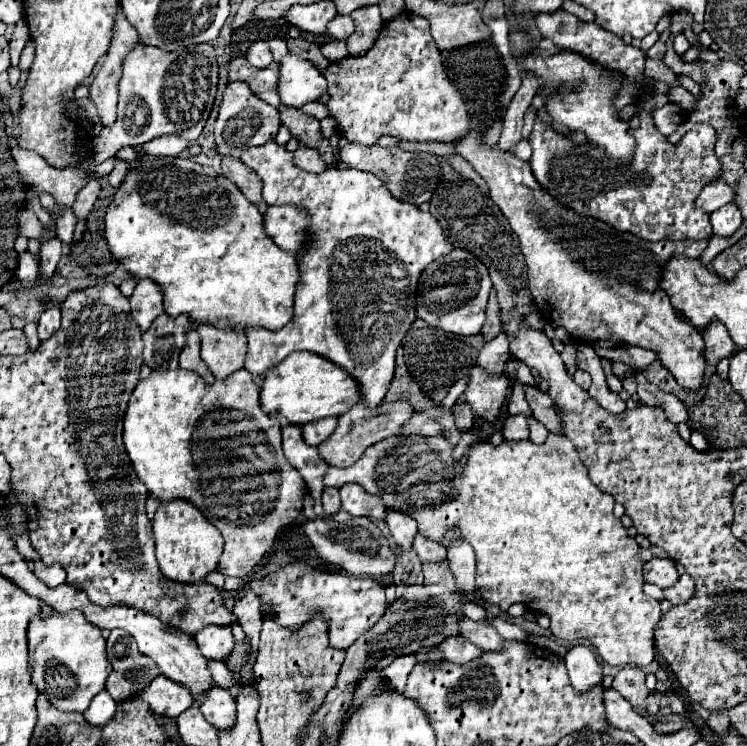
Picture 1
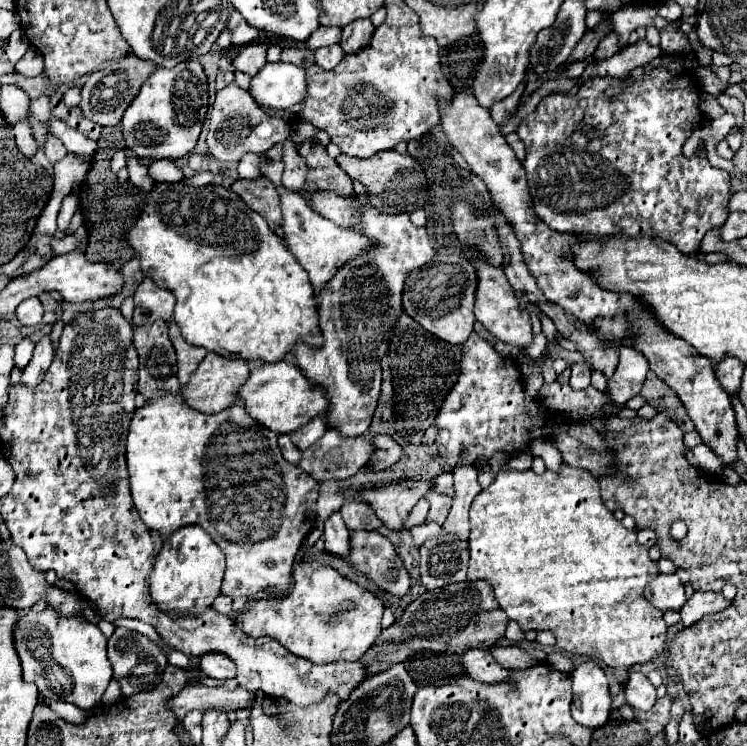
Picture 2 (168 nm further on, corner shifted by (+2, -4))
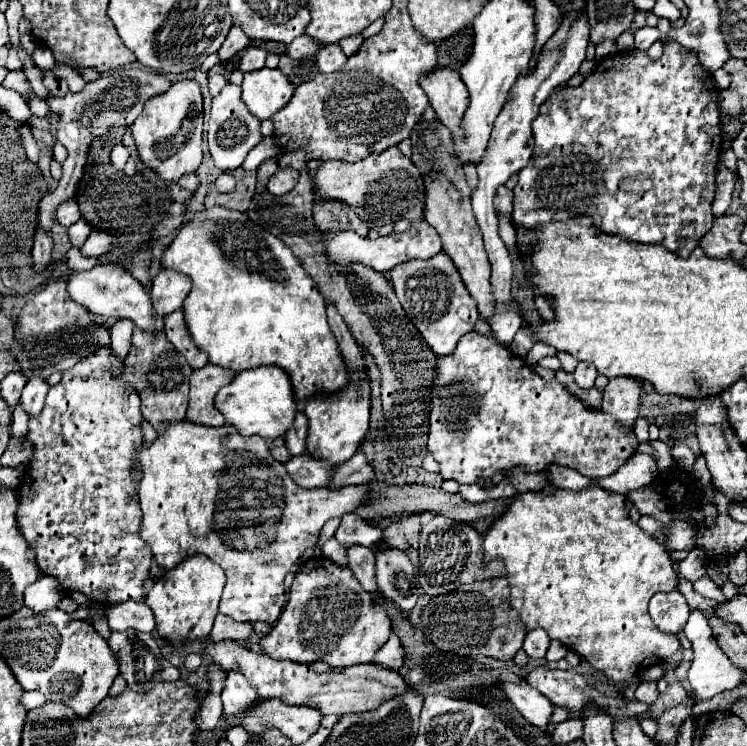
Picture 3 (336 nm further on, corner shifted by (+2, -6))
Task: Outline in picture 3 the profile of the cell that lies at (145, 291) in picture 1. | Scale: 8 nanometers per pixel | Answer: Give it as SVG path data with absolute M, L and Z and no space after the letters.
M159 271L151 283L153 317L167 317L169 313L181 309L185 295L189 293L189 279L177 271Z

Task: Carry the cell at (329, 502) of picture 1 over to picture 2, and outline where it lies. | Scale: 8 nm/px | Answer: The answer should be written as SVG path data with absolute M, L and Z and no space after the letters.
M333 513L327 521L325 521L325 549L333 555L339 557L347 557L349 555L349 529L345 527L341 513Z

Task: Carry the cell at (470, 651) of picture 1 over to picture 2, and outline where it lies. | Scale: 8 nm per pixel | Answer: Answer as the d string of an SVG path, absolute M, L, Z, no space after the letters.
M469 649L467 653L461 655L465 671L469 677L481 681L481 683L499 683L499 681L509 681L509 671L505 671L489 651L485 649Z

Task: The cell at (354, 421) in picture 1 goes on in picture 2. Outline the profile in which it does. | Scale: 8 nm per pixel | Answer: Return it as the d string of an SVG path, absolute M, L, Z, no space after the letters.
M327 429L325 435L311 445L309 449L303 451L301 461L299 461L299 469L303 469L307 475L315 477L315 481L329 481L329 479L349 479L353 477L373 455L373 447L371 447L371 433L365 433L363 437L341 437L341 433L337 433L335 429Z

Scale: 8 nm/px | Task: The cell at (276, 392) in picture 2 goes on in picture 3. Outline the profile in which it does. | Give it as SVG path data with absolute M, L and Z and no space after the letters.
M255 367L237 373L233 383L225 385L215 397L217 409L223 413L229 425L237 427L241 435L261 435L265 439L281 437L289 431L297 415L297 399L289 381L289 375L277 367Z

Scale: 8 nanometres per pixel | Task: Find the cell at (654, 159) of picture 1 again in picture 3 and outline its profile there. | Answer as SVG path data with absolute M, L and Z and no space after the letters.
M667 43L657 61L651 61L645 51L633 49L605 57L597 67L579 87L557 87L541 105L533 121L535 155L519 171L513 189L513 221L533 229L585 215L607 235L661 243L675 255L689 257L715 221L711 205L723 131L713 79L697 63L697 55L685 51L679 43Z

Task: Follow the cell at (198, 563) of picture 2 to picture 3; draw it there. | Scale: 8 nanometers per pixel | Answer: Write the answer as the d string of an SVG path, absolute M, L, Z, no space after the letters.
M201 553L189 555L177 567L167 569L163 577L151 587L147 593L145 603L151 607L155 621L157 621L157 631L161 637L169 639L173 645L183 643L185 639L203 639L211 633L213 619L217 615L217 605L221 599L221 591L225 585L225 571L217 563L211 563Z

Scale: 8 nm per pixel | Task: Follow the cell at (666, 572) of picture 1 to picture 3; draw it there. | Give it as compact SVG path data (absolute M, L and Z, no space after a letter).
M675 587L669 593L655 593L649 601L649 613L655 625L665 633L679 633L689 617L689 605L683 593Z

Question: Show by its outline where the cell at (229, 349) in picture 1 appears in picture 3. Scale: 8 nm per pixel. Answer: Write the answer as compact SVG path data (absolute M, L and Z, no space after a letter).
M207 363L201 369L195 369L189 379L189 409L187 419L199 425L225 425L225 417L215 407L215 395L221 387L235 379L235 371Z

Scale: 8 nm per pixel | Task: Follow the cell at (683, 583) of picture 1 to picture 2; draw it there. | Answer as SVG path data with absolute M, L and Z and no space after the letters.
M695 591L693 597L681 609L683 625L685 627L687 625L695 625L697 621L701 621L701 617L713 615L713 613L721 613L729 605L731 605L731 601L725 599L723 593L703 593L703 591Z

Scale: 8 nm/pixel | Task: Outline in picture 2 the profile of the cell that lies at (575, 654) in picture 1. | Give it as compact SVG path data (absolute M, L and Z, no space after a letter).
M585 661L571 673L571 679L573 719L579 725L587 725L589 729L605 727L611 713L611 697L603 669L593 661Z

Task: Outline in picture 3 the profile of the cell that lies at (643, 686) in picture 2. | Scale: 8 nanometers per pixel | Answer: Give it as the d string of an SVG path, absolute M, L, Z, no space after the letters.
M641 681L635 689L635 699L639 703L645 703L645 705L653 705L659 697L659 691L657 691L657 685L653 681Z

